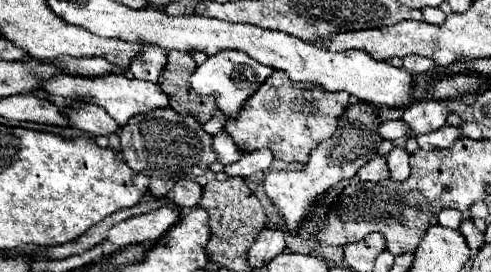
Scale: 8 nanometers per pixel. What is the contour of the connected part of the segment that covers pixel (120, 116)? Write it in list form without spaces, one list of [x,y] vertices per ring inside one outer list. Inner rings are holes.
[[[108,74],[102,78],[82,78],[82,76],[56,76],[54,80],[44,82],[44,90],[48,94],[58,94],[58,96],[72,96],[80,98],[92,104],[102,106],[120,126],[126,124],[126,120],[134,114],[150,112],[154,108],[164,108],[168,106],[168,96],[156,82],[144,82],[144,80],[128,80],[122,74]]]

